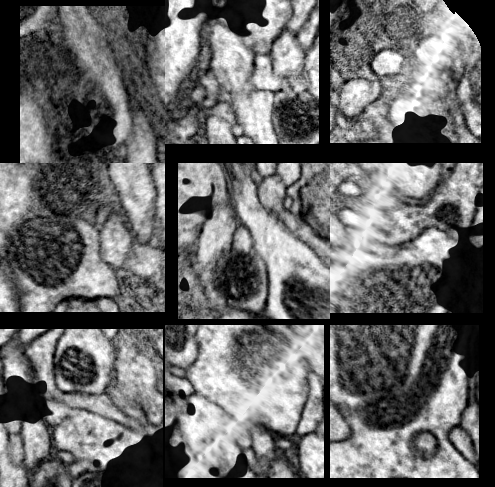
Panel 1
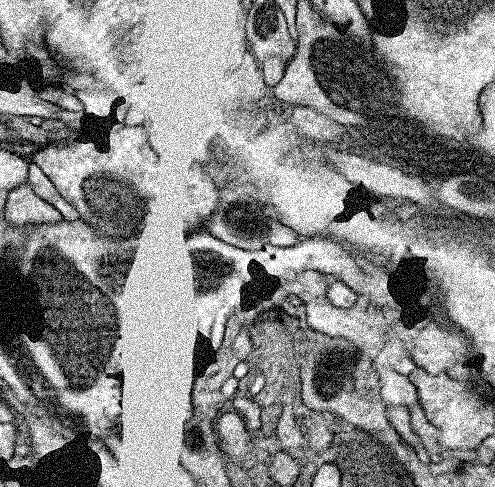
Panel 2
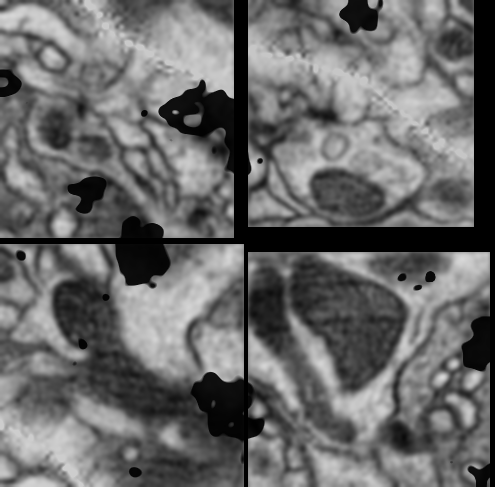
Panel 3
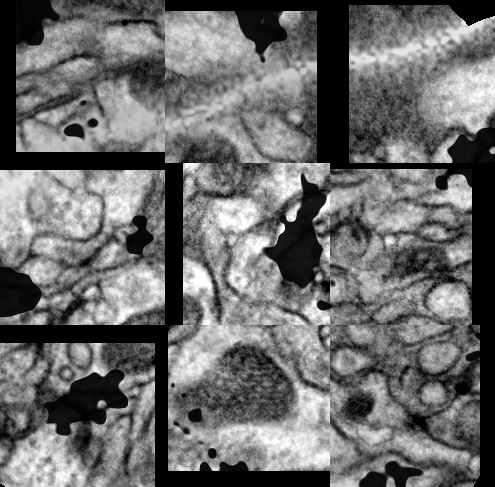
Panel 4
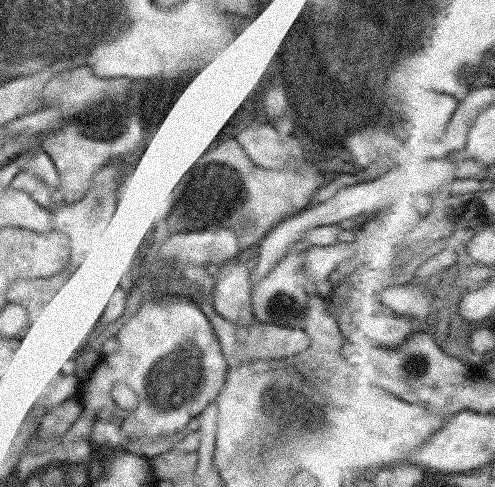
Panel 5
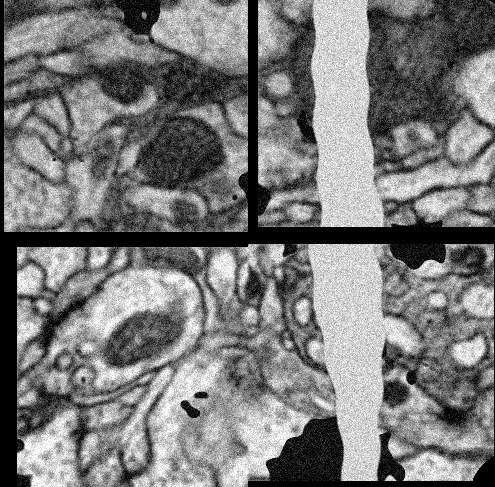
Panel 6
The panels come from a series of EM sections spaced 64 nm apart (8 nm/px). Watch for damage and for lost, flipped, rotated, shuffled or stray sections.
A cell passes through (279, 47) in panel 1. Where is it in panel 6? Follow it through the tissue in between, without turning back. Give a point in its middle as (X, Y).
(436, 205)

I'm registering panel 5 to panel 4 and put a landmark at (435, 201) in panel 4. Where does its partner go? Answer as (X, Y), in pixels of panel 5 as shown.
(463, 156)

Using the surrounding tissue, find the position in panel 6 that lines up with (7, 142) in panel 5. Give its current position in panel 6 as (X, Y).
(23, 77)

